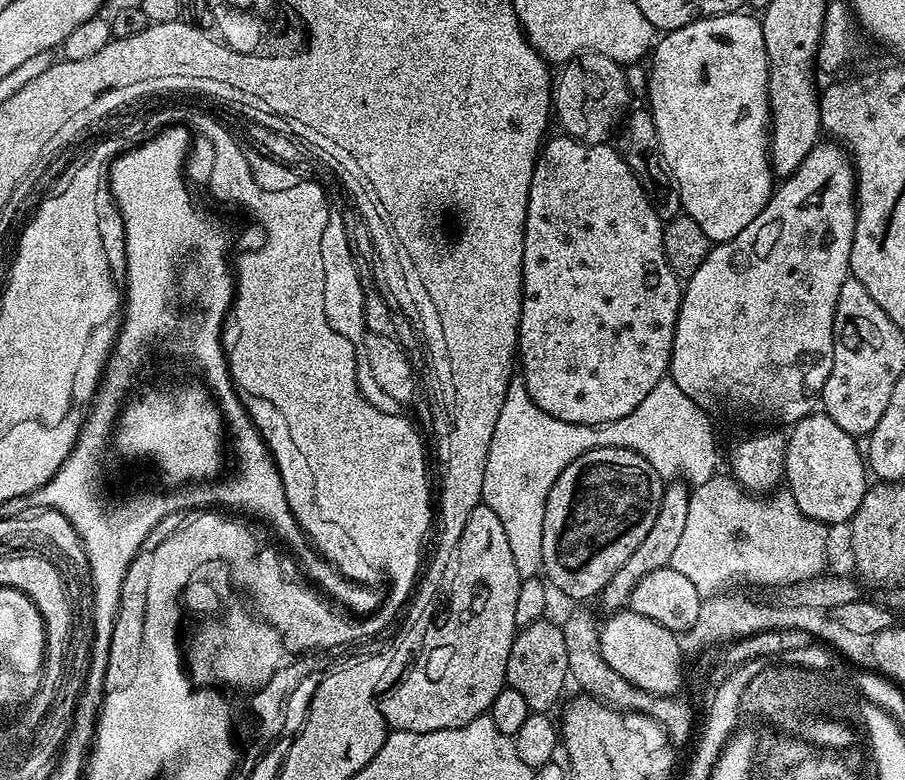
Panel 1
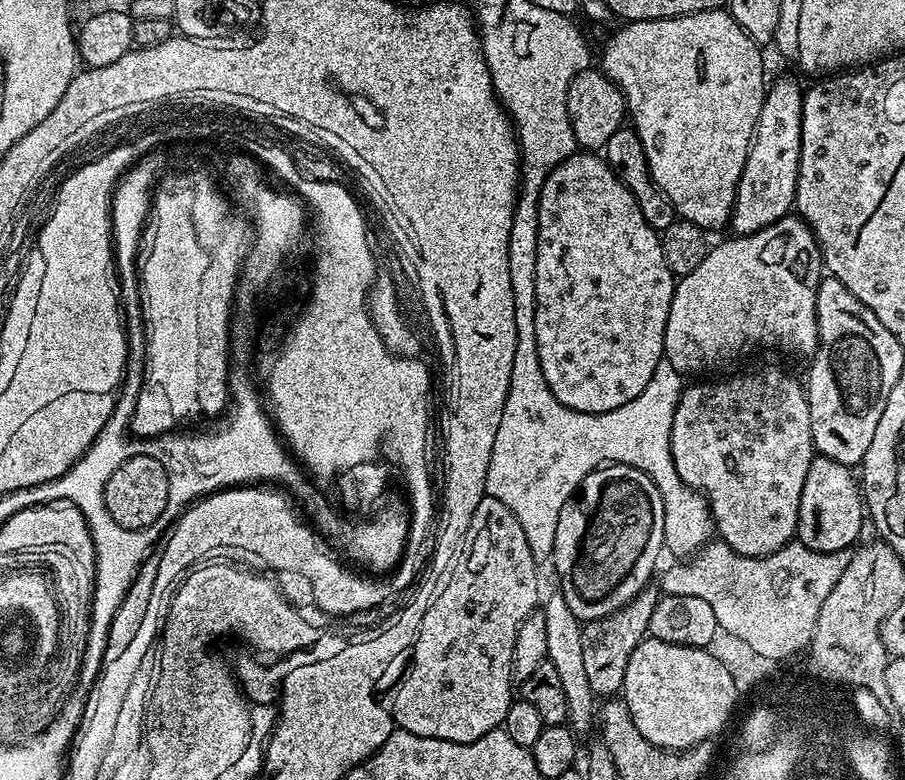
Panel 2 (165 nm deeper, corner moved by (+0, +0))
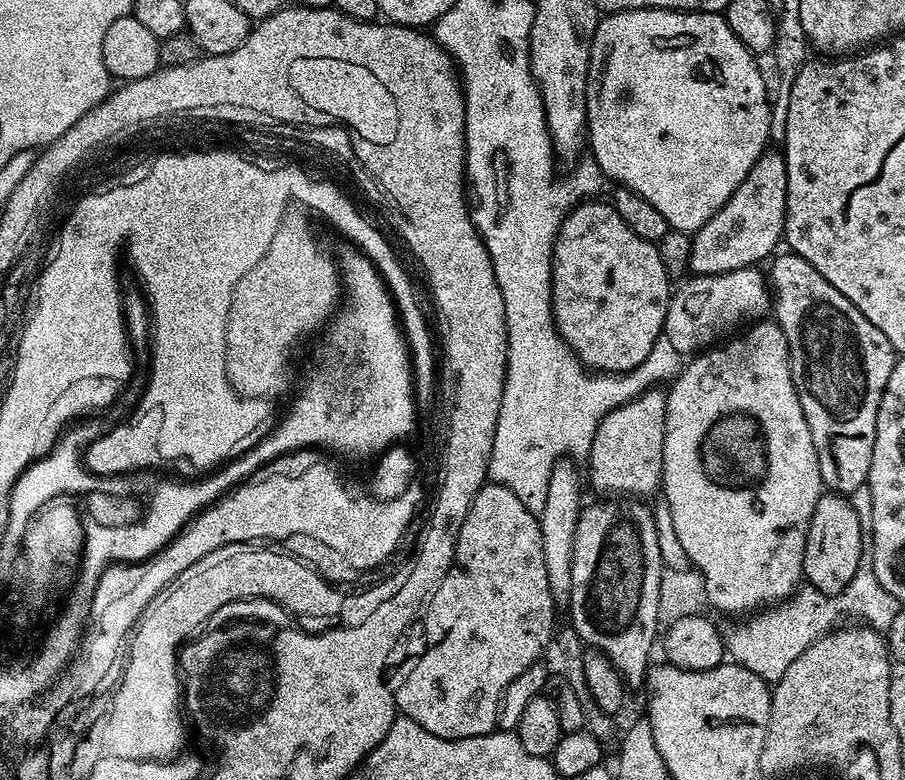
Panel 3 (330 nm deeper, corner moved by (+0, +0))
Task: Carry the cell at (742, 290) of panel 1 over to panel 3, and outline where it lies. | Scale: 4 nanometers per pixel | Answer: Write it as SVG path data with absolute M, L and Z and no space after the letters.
M753 266L717 276L693 275L689 284L681 283L681 288L677 292L675 289L669 299L664 319L663 335L670 338L674 350L682 354L699 354L735 333L745 323L744 319L756 322L767 317L764 315L770 312L770 284L760 270Z

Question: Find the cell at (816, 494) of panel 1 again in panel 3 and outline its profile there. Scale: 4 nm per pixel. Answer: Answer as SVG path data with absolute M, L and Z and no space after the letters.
M831 490L820 495L806 534L803 579L827 596L837 596L853 587L852 579L860 572L860 559L866 556L866 532L860 529L860 516L848 500L847 495Z

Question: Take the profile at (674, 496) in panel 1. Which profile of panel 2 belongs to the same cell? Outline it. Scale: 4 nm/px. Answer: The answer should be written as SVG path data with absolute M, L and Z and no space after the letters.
M649 586L632 597L623 608L600 620L587 621L582 627L582 659L586 678L590 678L590 690L597 698L612 698L623 689L626 666L630 654L648 636L650 614L661 598L659 587Z

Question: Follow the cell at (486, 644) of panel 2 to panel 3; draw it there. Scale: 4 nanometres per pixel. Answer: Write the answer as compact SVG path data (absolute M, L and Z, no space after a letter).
M485 482L470 506L470 514L466 514L466 522L462 522L462 530L458 534L456 543L456 558L452 561L452 568L446 574L446 578L442 578L442 582L427 601L426 611L422 616L422 621L424 620L424 653L417 658L416 665L408 672L408 677L400 685L395 685L394 695L399 715L410 717L414 722L418 722L418 726L422 726L422 730L430 730L430 734L438 734L438 738L447 740L484 736L493 731L496 728L496 715L500 709L500 699L506 686L510 686L510 682L514 682L514 678L518 678L518 674L525 672L529 666L537 663L545 655L548 643L558 628L556 611L558 611L558 605L550 594L550 578L546 578L546 562L542 558L542 530L537 513L526 510L526 506L522 506L522 501L514 494L514 490L506 490L506 486L501 484Z

